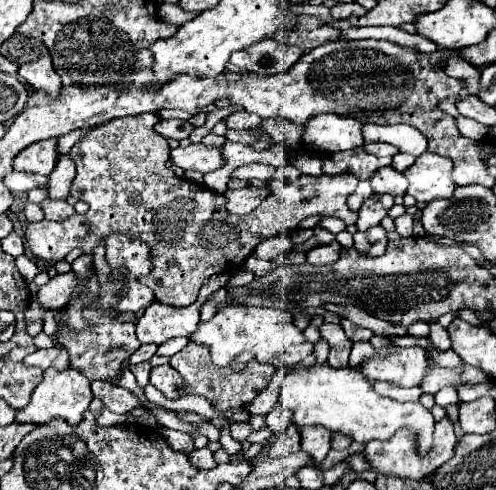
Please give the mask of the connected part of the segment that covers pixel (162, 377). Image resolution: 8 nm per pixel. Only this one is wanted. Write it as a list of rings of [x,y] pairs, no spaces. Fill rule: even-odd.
[[[165,364],[165,366],[157,366],[157,368],[151,370],[151,384],[159,392],[163,392],[169,400],[173,400],[173,398],[177,398],[183,380],[171,364]]]

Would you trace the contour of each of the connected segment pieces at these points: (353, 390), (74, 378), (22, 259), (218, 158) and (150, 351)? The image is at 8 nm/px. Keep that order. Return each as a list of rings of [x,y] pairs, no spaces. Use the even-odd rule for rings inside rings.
[[[315,364],[311,368],[303,368],[303,366],[293,366],[291,372],[285,374],[283,386],[281,386],[281,396],[279,402],[283,402],[287,408],[293,410],[293,422],[297,426],[309,426],[309,424],[317,424],[317,426],[325,426],[331,432],[341,432],[345,436],[351,436],[355,442],[369,442],[371,438],[379,438],[379,440],[391,440],[393,434],[403,428],[409,430],[413,434],[413,440],[417,444],[417,454],[429,454],[431,446],[433,446],[433,414],[423,408],[421,402],[397,402],[393,398],[381,396],[373,390],[373,380],[365,378],[365,374],[361,370],[355,370],[351,366],[345,368],[333,368],[329,364]]]
[[[49,368],[43,372],[43,380],[39,382],[39,386],[35,388],[31,402],[27,408],[17,412],[19,422],[33,422],[33,424],[45,424],[53,418],[63,418],[69,424],[79,424],[83,418],[83,412],[89,408],[93,400],[93,392],[91,392],[91,382],[77,370],[77,368],[67,368],[57,372],[55,368]]]
[[[21,254],[21,256],[17,256],[15,258],[15,264],[17,264],[17,268],[19,268],[19,272],[23,274],[23,278],[27,280],[27,282],[31,282],[33,278],[35,278],[35,274],[39,272],[39,268],[37,268],[37,264],[27,256],[27,254]]]
[[[189,144],[177,146],[169,150],[169,160],[173,166],[181,168],[183,172],[213,172],[221,168],[223,156],[219,148],[207,148],[205,144]]]
[[[143,344],[143,346],[137,348],[137,352],[129,358],[129,364],[147,362],[151,356],[155,356],[155,352],[157,352],[157,344]]]

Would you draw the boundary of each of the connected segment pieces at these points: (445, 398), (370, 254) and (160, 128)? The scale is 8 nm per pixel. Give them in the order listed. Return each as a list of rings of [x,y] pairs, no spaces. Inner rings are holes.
[[[441,388],[437,394],[435,394],[435,404],[441,406],[441,408],[447,408],[451,404],[457,404],[459,402],[459,396],[455,392],[455,388]]]
[[[381,226],[369,228],[367,232],[355,232],[353,240],[355,240],[353,248],[357,250],[357,254],[363,254],[365,258],[375,258],[385,254],[387,232]]]
[[[171,118],[171,120],[161,120],[155,130],[165,136],[165,138],[175,138],[175,140],[183,140],[189,138],[189,134],[193,132],[193,124],[189,120],[181,120],[181,118]]]

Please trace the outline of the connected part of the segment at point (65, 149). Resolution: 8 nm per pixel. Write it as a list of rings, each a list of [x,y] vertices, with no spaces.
[[[75,130],[75,132],[69,132],[69,134],[65,134],[65,136],[61,136],[59,140],[57,140],[57,148],[59,148],[59,154],[69,154],[69,150],[71,150],[71,146],[81,138],[81,134],[83,134],[83,130]]]

